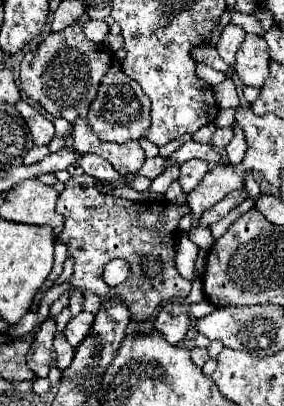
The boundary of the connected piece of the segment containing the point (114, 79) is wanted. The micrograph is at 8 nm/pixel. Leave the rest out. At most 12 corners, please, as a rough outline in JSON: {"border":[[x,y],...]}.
{"border":[[114,62],[88,122],[124,144],[150,128],[150,98]]}

